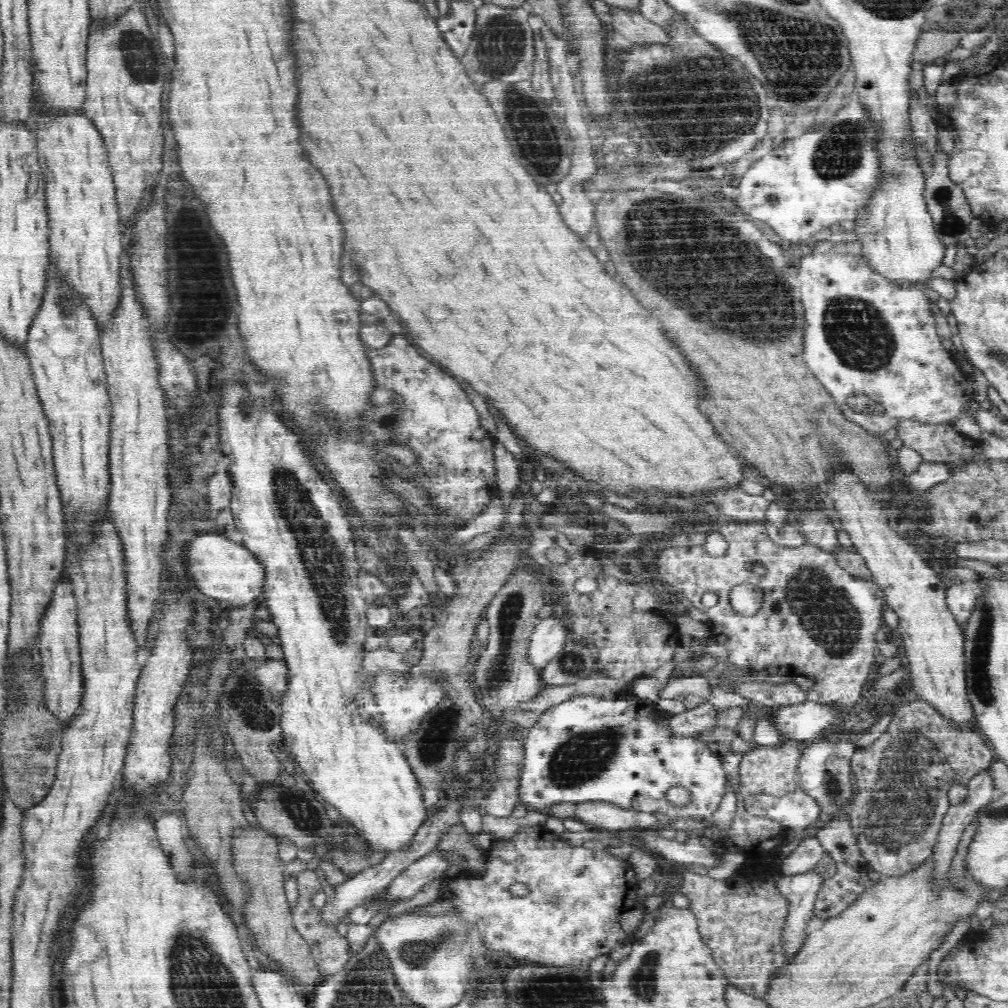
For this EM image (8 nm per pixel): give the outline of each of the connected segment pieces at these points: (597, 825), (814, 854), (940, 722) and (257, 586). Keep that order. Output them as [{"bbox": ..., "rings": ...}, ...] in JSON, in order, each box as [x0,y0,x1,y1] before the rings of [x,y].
[{"bbox":[575,799,647,832],"rings":[[[598,799],[575,803],[575,819],[594,829],[616,832],[627,826],[639,826],[647,817],[641,810]]]},{"bbox":[777,836,824,876],"rings":[[[815,836],[802,839],[796,849],[777,866],[778,873],[783,876],[795,876],[811,872],[822,860],[822,856],[824,849]]]},{"bbox":[846,699,993,878],"rings":[[[923,699],[911,700],[900,707],[887,729],[868,748],[854,751],[851,767],[858,792],[851,800],[846,819],[856,846],[880,878],[910,872],[933,854],[943,816],[951,805],[950,785],[966,785],[974,773],[990,766],[993,756],[992,746],[978,728],[968,722],[958,723]]]},{"bbox":[186,532,266,607],"rings":[[[203,532],[204,536],[190,542],[190,554],[186,554],[188,570],[194,584],[210,598],[224,600],[228,606],[245,607],[262,601],[266,592],[266,565],[246,544],[238,544],[213,532]]]}]

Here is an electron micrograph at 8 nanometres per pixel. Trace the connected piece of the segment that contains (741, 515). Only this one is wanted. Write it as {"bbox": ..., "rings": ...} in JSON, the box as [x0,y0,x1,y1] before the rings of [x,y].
{"bbox":[718,490,770,523],"rings":[[[736,490],[734,494],[718,496],[721,514],[734,518],[734,521],[746,523],[765,523],[766,509],[770,502],[762,495],[746,494],[743,490]]]}

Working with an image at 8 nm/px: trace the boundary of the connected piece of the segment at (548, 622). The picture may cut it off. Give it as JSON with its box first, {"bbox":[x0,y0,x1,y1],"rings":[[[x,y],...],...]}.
{"bbox":[525,617,565,670],"rings":[[[552,617],[539,621],[528,637],[525,648],[526,665],[541,670],[556,656],[565,641],[564,622]]]}

